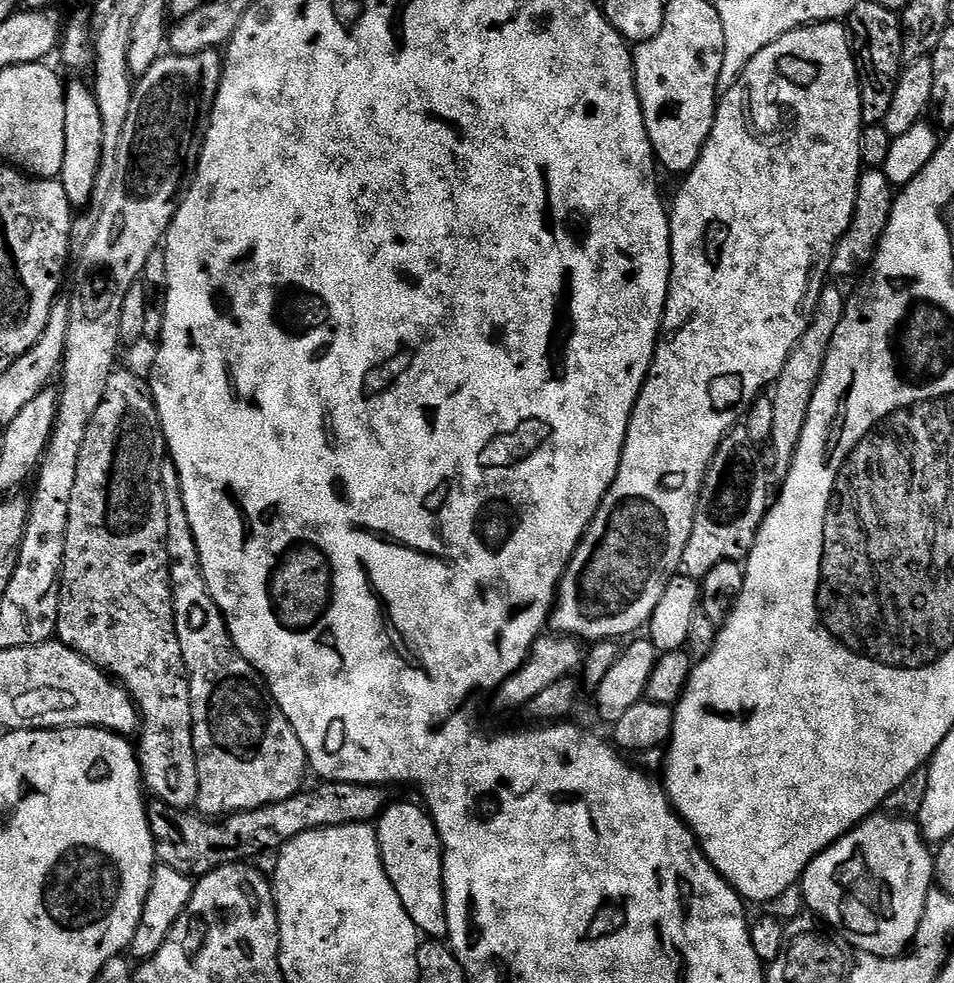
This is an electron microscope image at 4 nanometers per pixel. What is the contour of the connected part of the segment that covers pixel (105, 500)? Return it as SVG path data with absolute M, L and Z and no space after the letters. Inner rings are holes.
M113 370L110 378L106 381L106 390L102 394L102 402L98 402L98 410L94 410L94 418L90 418L90 422L86 426L86 436L82 438L82 448L78 454L78 468L74 474L74 494L70 494L70 514L66 522L66 546L64 547L64 565L60 571L60 601L58 602L58 622L56 623L55 639L59 643L64 644L70 650L77 652L79 656L85 656L87 660L94 665L107 672L113 680L117 681L121 688L128 691L128 695L132 697L132 701L136 704L136 710L140 714L140 726L138 729L138 759L140 761L140 774L142 784L149 793L152 792L157 801L166 806L174 808L183 808L192 810L196 808L196 799L198 798L198 762L194 754L194 734L192 733L192 707L190 706L190 682L188 681L188 671L186 670L186 662L182 658L182 646L178 642L178 634L176 633L177 625L174 622L174 606L172 605L172 583L170 582L170 574L168 573L168 555L166 554L166 494L162 490L162 466L166 459L166 445L164 443L164 431L160 425L158 418L158 410L156 403L152 397L152 386L147 379L144 380L136 372L120 372L121 370Z

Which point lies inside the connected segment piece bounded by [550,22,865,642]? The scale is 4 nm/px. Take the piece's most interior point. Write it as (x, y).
(755, 221)

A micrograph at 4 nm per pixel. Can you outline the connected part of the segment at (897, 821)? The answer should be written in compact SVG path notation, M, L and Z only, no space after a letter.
M873 814L867 820L857 824L855 828L851 828L842 839L834 841L822 854L818 854L814 858L814 862L808 864L802 877L802 889L804 888L804 900L809 904L811 911L829 929L835 930L837 933L845 932L848 935L847 943L853 944L856 950L860 952L869 952L875 956L890 956L897 957L901 955L911 945L912 939L916 937L916 931L920 925L920 919L924 913L926 906L926 894L934 887L934 856L930 851L930 845L924 839L920 832L920 825L916 823L915 819L905 818L902 816L889 816L887 814Z

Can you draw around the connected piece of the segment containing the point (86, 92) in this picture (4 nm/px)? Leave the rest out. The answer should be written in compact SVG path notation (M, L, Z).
M80 78L68 80L64 89L66 102L66 155L62 157L62 170L59 174L60 185L66 190L66 198L74 206L93 199L96 179L102 158L102 116L98 111L98 102L91 87Z

